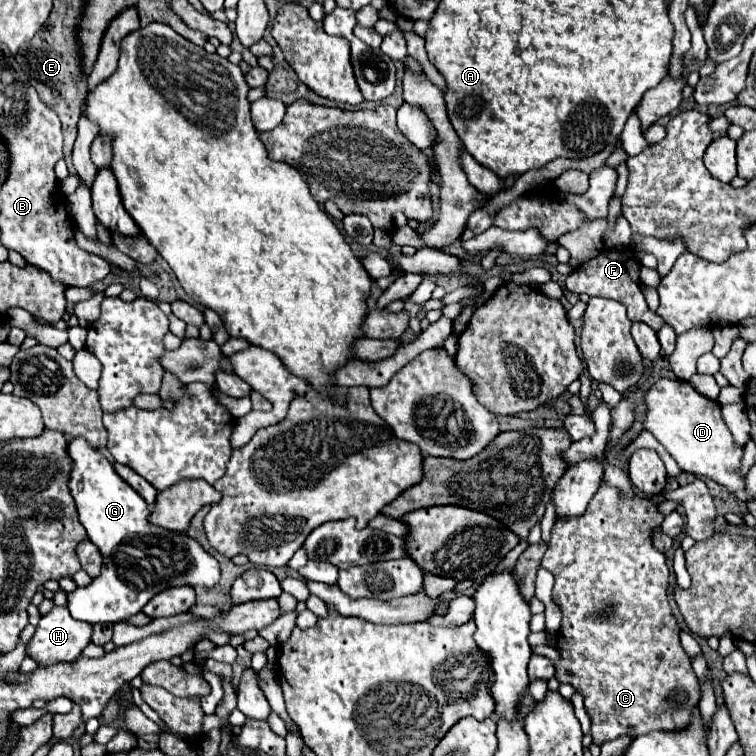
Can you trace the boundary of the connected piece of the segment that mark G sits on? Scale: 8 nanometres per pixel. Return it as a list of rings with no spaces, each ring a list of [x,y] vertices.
[[[76,437],[68,445],[68,453],[74,461],[70,477],[70,493],[76,501],[78,519],[84,525],[92,543],[100,549],[104,557],[104,567],[100,575],[92,579],[90,585],[78,587],[68,595],[68,609],[74,619],[88,623],[118,623],[140,613],[142,607],[154,595],[158,595],[168,587],[190,585],[190,587],[212,589],[216,587],[216,583],[220,583],[220,563],[208,551],[204,551],[204,547],[190,535],[152,525],[148,519],[150,517],[148,503],[144,503],[144,499],[114,471],[110,461],[100,451],[94,451],[82,437]]]

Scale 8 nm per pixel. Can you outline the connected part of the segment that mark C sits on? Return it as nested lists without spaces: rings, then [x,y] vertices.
[[[602,483],[584,515],[554,523],[550,545],[542,557],[542,565],[556,579],[552,599],[564,613],[558,629],[562,661],[556,665],[556,679],[584,693],[584,705],[592,719],[592,741],[596,745],[620,737],[628,727],[636,731],[682,729],[700,701],[698,679],[688,653],[680,645],[680,627],[668,603],[670,569],[666,557],[654,549],[650,539],[650,531],[662,519],[650,499],[636,497],[624,501],[614,487]]]

